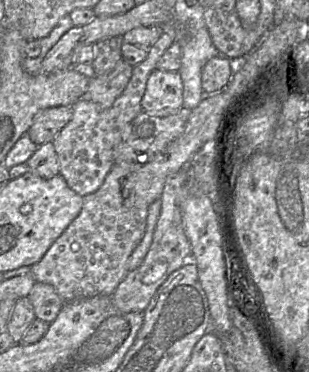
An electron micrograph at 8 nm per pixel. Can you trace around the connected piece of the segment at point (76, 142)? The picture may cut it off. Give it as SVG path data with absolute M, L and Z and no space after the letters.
M164 27L163 34L149 48L146 59L133 68L127 87L110 108L102 109L86 98L81 98L72 105L73 116L54 138L53 145L59 161L59 174L77 194L85 197L104 182L114 165L115 148L129 136L132 121L143 111L141 101L149 76L156 69L161 56L175 42L175 31Z

